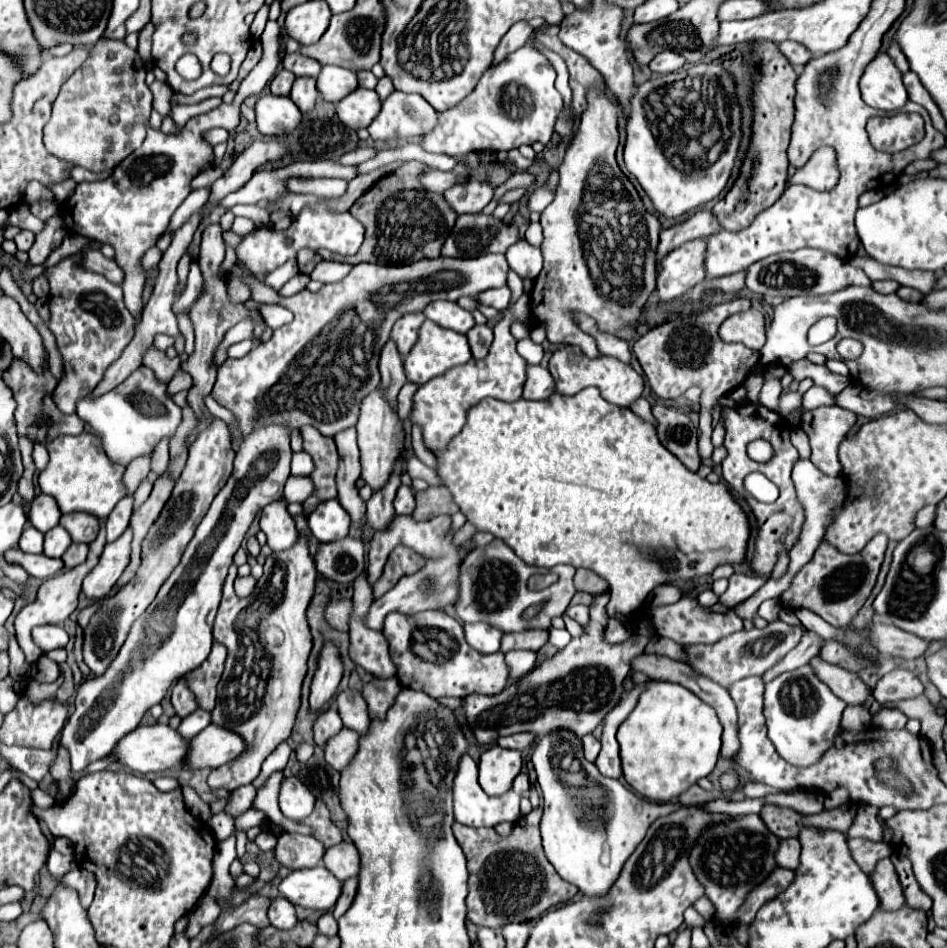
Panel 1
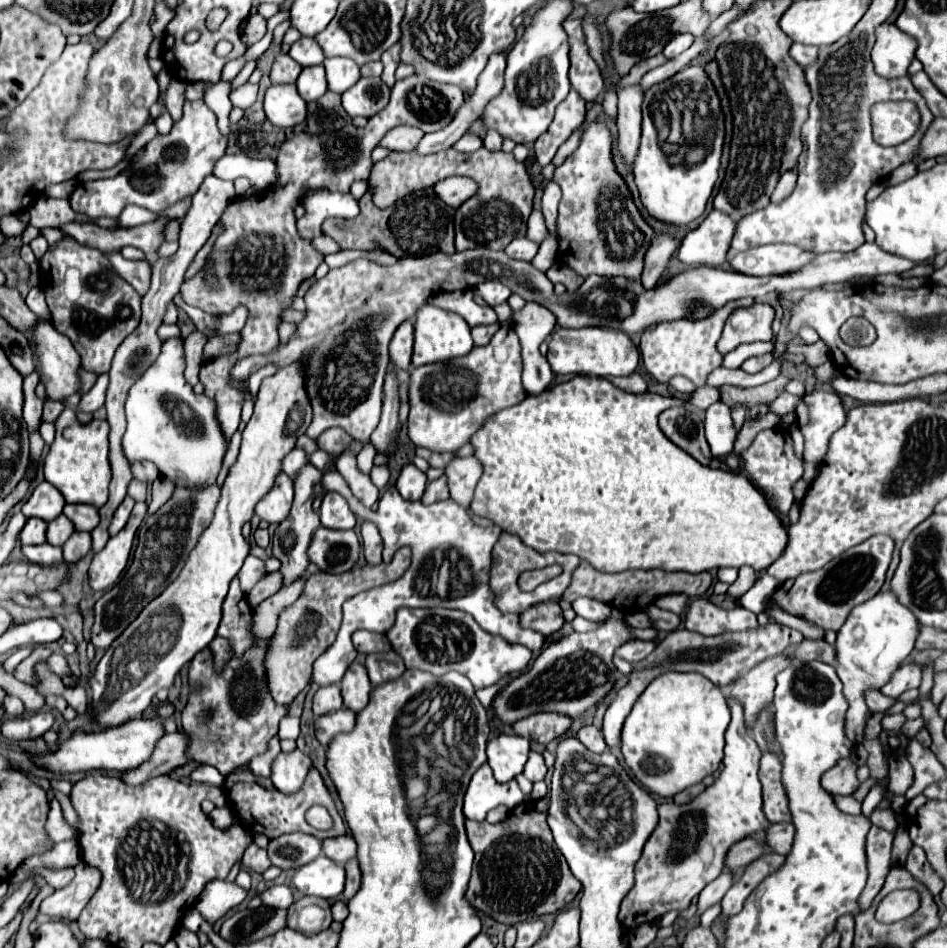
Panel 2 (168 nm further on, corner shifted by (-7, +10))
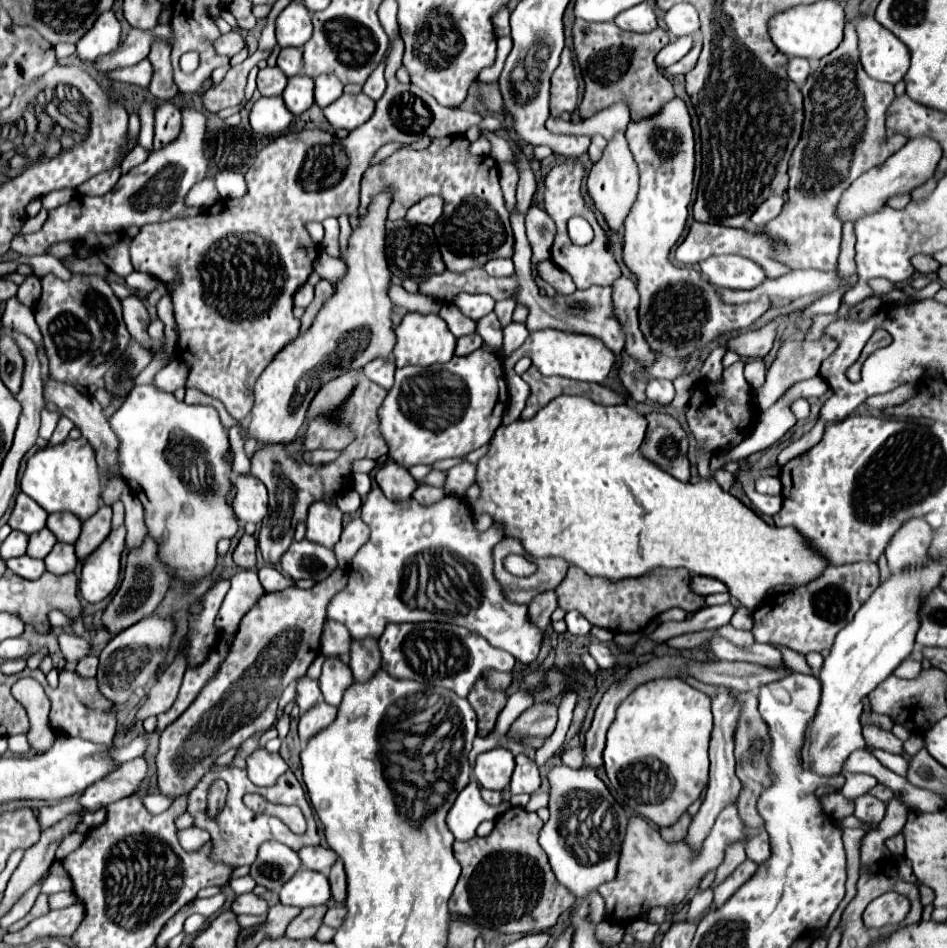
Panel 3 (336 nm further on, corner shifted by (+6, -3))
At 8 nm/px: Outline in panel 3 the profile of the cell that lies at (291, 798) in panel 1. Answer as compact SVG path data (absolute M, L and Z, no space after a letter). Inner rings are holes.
M266 749L254 751L248 759L248 777L258 787L272 787L288 771L288 765L280 753L268 753Z

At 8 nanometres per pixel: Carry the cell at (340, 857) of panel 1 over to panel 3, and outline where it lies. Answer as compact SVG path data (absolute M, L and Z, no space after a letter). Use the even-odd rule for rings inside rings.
M302 847L298 851L300 855L300 861L306 869L312 869L312 871L318 871L318 873L324 873L328 875L330 873L330 867L336 863L336 853L330 849L330 847Z

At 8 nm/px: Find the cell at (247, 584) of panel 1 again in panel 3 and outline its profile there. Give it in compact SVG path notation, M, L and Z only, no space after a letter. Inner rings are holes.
M336 569L328 579L316 583L312 589L284 589L276 593L264 593L258 603L242 617L238 635L234 637L230 655L222 663L220 671L208 685L202 689L198 699L160 735L160 751L156 757L158 765L158 785L160 791L172 799L178 795L186 795L196 787L196 783L212 769L212 759L222 755L224 751L242 745L248 737L258 731L266 731L278 721L278 701L282 689L298 677L306 673L312 661L320 655L320 637L326 621L326 607L330 599L348 585L348 571Z

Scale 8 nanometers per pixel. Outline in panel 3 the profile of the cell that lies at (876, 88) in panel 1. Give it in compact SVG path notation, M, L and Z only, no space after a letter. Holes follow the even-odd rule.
M860 17L856 31L864 71L876 81L892 85L902 81L910 67L908 47L874 17Z

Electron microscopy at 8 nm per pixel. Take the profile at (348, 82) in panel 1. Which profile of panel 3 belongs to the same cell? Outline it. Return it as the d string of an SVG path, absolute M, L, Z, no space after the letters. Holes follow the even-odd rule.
M324 73L324 75L318 75L314 79L316 83L316 89L314 89L314 101L320 105L320 107L328 107L332 101L336 101L342 91L344 91L344 85L340 83L340 79L332 73Z

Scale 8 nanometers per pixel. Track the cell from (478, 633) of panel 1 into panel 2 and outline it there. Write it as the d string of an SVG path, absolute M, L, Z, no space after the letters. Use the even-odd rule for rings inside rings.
M389 486L379 498L377 512L369 518L383 541L383 562L389 563L397 548L411 548L411 566L407 572L395 582L387 582L385 586L377 586L373 590L355 594L343 604L343 624L335 642L317 658L313 664L313 682L317 686L329 686L341 682L345 670L358 654L352 643L355 630L367 628L371 632L387 632L395 622L395 612L399 608L455 608L469 612L475 616L479 626L491 634L501 634L509 642L517 642L527 646L531 652L539 654L545 636L533 630L521 628L519 614L505 614L497 610L493 602L493 592L489 590L489 566L491 566L491 550L501 534L499 526L481 528L471 520L471 514L461 504L451 498L425 506L419 502L403 500L395 486Z

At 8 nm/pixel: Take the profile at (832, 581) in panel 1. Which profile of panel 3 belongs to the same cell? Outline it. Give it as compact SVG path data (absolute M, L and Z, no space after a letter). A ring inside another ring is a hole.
M850 563L850 565L828 565L816 579L782 595L780 603L770 597L762 607L758 607L754 617L754 637L758 643L778 643L786 645L802 655L808 651L824 651L832 647L836 633L852 621L854 613L868 601L868 597L880 585L876 563Z

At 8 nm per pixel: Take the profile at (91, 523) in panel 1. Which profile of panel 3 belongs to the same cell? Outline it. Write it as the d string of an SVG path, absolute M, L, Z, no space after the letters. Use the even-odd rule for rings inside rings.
M52 513L48 515L46 527L56 535L62 543L76 543L82 533L82 521L72 513Z

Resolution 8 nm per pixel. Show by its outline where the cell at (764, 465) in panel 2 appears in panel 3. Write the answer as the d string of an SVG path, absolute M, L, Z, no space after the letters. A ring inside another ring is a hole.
M758 477L758 481L756 481L756 491L761 491L759 493L765 495L779 495L782 491L782 483L780 483L780 479L776 479L776 477Z

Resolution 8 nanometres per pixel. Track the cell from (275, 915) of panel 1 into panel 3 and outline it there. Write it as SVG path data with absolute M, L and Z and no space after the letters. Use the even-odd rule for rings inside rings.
M246 893L246 895L238 895L238 899L232 903L232 911L236 915L242 915L242 913L266 915L268 903L262 897L256 897L254 893Z

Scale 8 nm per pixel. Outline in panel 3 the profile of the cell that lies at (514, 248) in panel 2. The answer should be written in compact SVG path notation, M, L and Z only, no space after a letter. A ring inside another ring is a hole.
M492 259L486 263L484 269L488 271L488 275L496 275L496 277L508 277L514 273L512 259Z

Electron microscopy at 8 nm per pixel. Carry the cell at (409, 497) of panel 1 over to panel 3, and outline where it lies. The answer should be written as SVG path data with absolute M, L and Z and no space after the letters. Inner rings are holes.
M386 463L376 473L376 483L390 501L406 501L418 487L418 483L410 477L406 467L400 467L398 463Z

